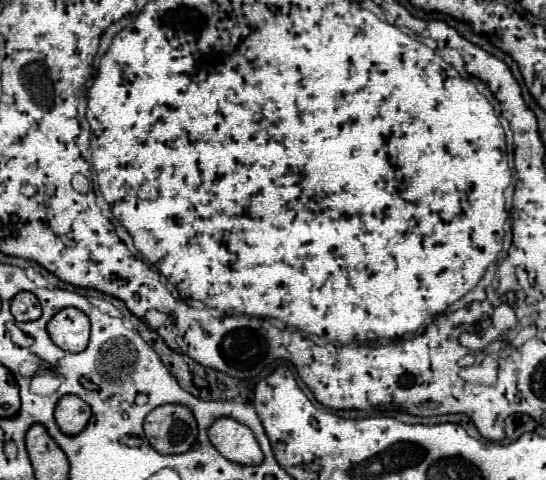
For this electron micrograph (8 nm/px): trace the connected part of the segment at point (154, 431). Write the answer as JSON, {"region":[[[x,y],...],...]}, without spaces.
{"region":[[[162,404],[146,416],[144,434],[156,452],[182,454],[192,448],[198,428],[190,408]]]}

